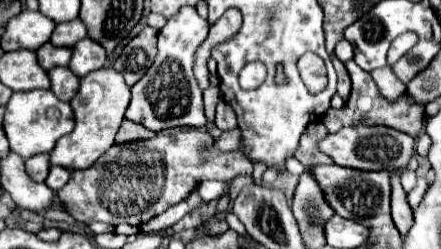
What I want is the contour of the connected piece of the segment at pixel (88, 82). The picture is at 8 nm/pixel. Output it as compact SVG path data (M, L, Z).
M97 69L81 79L81 87L77 95L71 99L73 115L75 115L75 129L73 133L61 137L57 145L53 147L53 153L49 163L51 165L65 165L67 169L87 169L91 167L113 143L115 143L115 133L125 117L125 109L129 105L131 91L125 85L121 73L115 69Z

